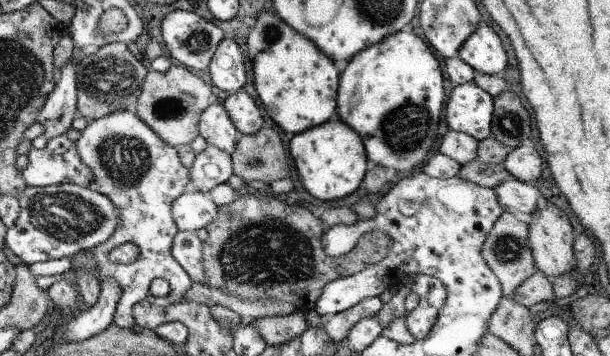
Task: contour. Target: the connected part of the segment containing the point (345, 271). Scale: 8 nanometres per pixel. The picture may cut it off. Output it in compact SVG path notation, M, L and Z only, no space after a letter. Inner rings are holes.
M242 194L230 205L219 206L218 217L208 223L205 229L208 239L203 242L204 284L222 290L241 300L278 300L291 303L296 310L312 311L330 281L356 275L369 265L380 263L390 251L390 237L380 229L371 230L358 237L357 245L346 255L333 258L326 255L322 247L325 226L321 218L316 218L308 209L298 205L288 205L260 195Z

